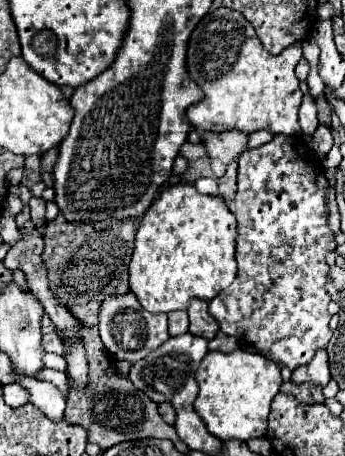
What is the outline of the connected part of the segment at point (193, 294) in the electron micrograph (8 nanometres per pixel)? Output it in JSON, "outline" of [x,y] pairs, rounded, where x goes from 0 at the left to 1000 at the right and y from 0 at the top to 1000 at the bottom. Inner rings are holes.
{"outline":[[[559,404],[467,421],[414,469],[374,579],[374,627],[432,684],[542,680],[554,654],[612,658],[681,614],[687,482],[635,430],[577,425]]]}

